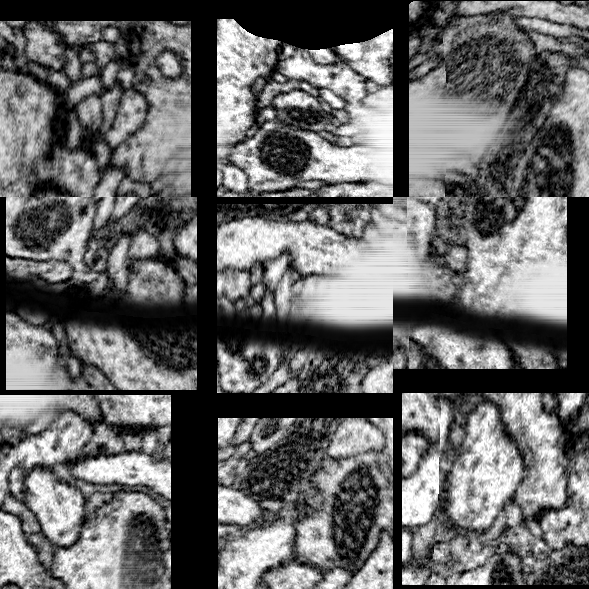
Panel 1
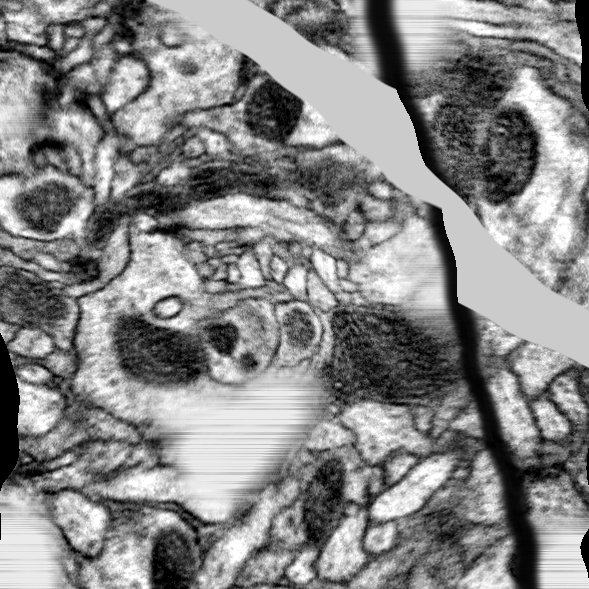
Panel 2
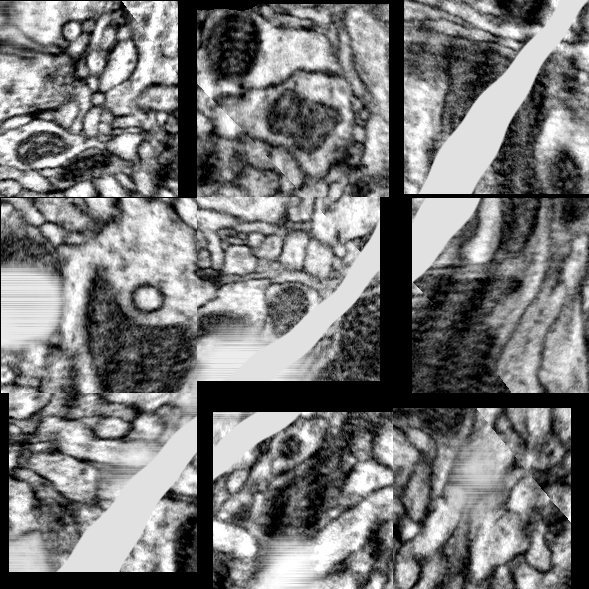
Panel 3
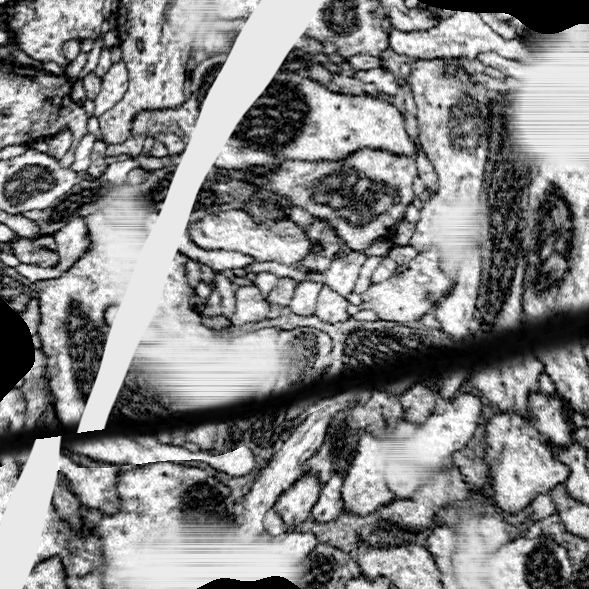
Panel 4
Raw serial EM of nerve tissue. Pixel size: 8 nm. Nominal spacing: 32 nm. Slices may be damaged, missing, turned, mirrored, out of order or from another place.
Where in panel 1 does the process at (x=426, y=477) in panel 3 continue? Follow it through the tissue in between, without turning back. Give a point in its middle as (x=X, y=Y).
(x=410, y=453)

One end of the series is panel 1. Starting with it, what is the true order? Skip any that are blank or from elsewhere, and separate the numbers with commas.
1, 2, 4, 3

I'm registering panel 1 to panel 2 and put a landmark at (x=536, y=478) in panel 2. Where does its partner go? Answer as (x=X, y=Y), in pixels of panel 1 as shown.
(x=578, y=445)

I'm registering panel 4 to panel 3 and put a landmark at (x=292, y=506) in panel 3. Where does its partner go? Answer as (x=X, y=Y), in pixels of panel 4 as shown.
(x=249, y=430)

